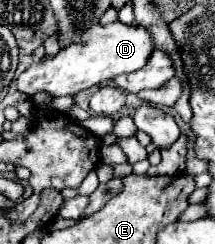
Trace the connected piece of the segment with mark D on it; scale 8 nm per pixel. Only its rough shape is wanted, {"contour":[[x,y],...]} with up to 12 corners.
{"contour":[[95,25],[85,45],[33,63],[17,89],[55,97],[109,83],[147,63],[139,25]]}

